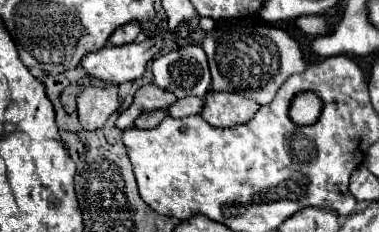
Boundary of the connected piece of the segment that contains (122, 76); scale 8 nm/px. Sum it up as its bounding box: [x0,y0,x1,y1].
[82,37,162,85]

